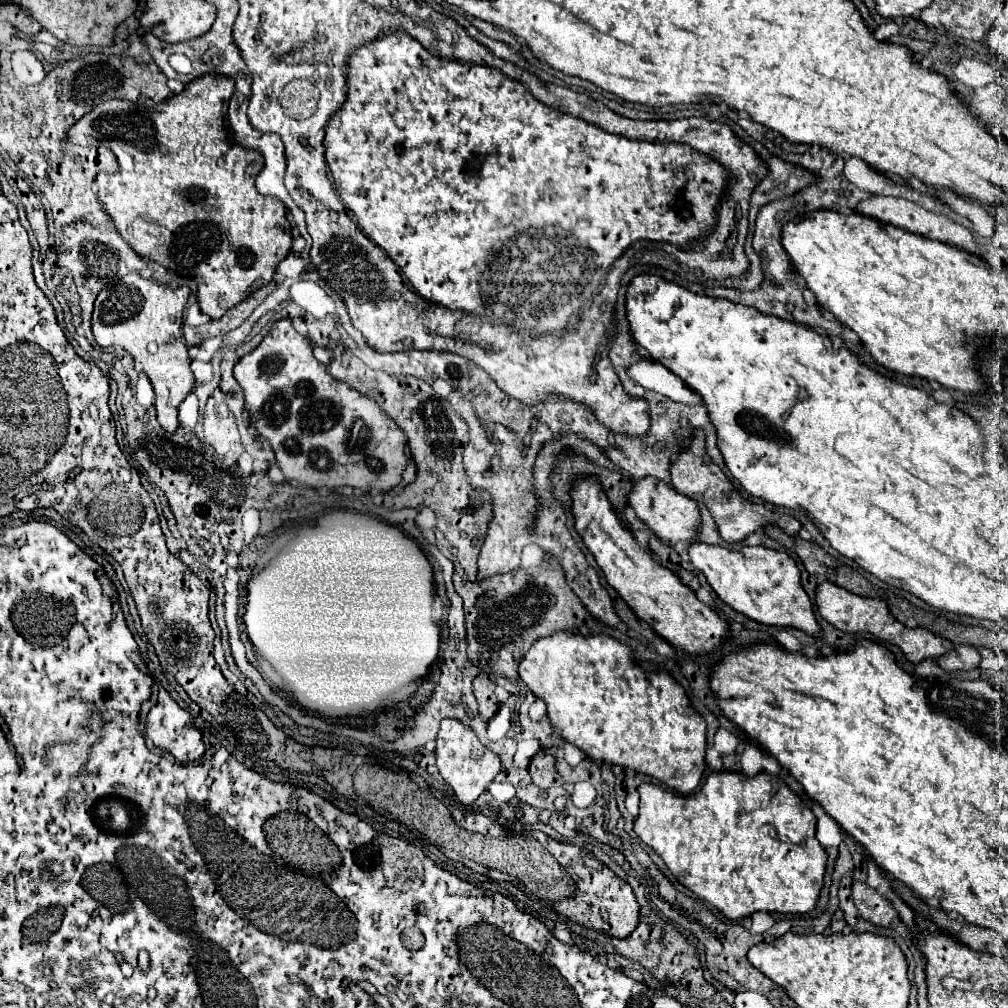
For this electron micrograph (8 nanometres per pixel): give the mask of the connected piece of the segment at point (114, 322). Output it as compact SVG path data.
M131 272L119 278L113 284L107 284L99 292L93 310L93 336L101 348L121 346L131 348L131 356L143 366L143 372L149 376L155 388L155 408L161 426L167 432L175 432L177 408L195 388L195 376L189 368L187 344L181 334L183 310L191 294L189 286L169 288L153 282L151 278L141 278L137 272Z

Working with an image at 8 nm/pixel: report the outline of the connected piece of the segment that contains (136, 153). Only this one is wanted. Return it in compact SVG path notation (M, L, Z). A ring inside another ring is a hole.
M203 74L203 76L195 78L193 82L189 82L181 94L175 94L153 108L143 108L143 106L125 102L125 100L107 100L91 110L93 120L95 120L97 138L103 138L105 144L111 146L111 150L119 162L119 170L115 174L111 174L111 178L103 178L103 182L99 184L99 200L105 202L107 212L111 214L119 234L137 250L139 256L151 258L151 260L163 264L167 270L173 270L179 276L189 276L195 280L201 278L201 282L197 282L199 284L199 298L197 300L199 300L201 310L205 314L209 314L209 318L213 318L213 320L221 318L227 310L231 310L235 304L239 304L245 296L251 296L253 290L259 290L265 284L269 284L275 276L277 264L291 250L291 224L287 222L287 212L285 212L283 202L275 200L273 196L263 196L255 188L255 176L263 168L263 154L255 152L255 150L239 148L239 144L231 144L231 132L227 132L227 108L229 108L229 98L231 98L233 86L235 86L233 78L219 76L219 74Z

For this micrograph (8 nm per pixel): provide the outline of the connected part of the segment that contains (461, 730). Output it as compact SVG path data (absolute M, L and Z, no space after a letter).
M449 718L441 720L435 752L437 752L439 774L451 784L461 804L473 804L479 798L479 794L487 790L489 782L493 782L493 778L501 772L499 756L489 748L485 748L475 736L475 732L459 720L449 720Z

